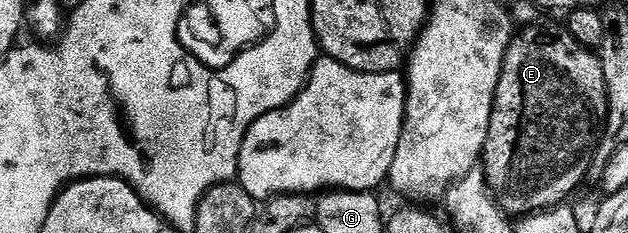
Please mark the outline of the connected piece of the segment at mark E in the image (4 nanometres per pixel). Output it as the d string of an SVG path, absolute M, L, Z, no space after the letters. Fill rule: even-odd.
M538 21L532 25L525 25L514 34L511 45L505 54L505 68L499 77L499 89L495 93L491 125L485 142L485 154L483 156L483 170L489 187L497 197L497 203L510 217L524 217L535 215L539 211L548 211L551 207L564 204L565 199L581 182L586 182L589 174L589 162L593 159L595 148L601 144L601 137L605 133L607 121L607 81L603 81L603 65L600 54L594 53L590 48L575 41L571 33L564 26L556 27L553 23Z

